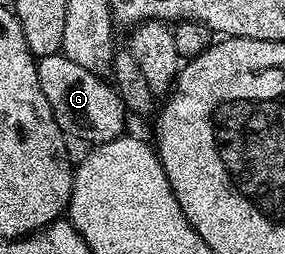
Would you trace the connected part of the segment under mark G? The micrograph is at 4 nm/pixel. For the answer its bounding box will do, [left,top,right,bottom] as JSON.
[37,51,129,143]

